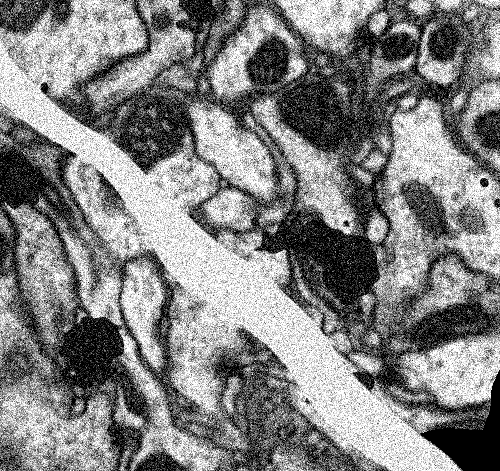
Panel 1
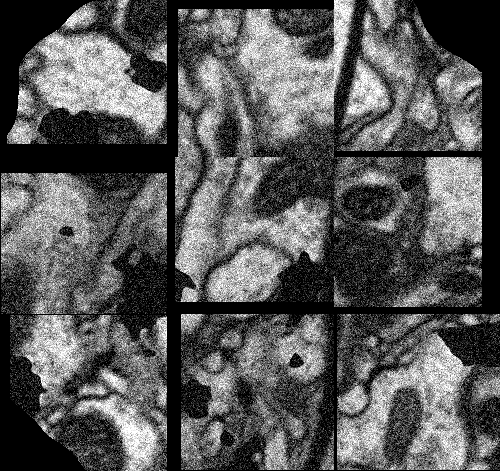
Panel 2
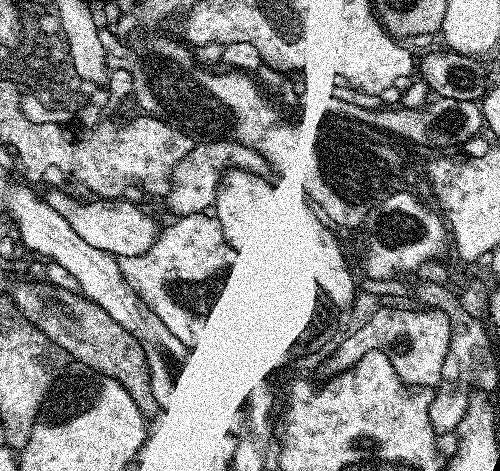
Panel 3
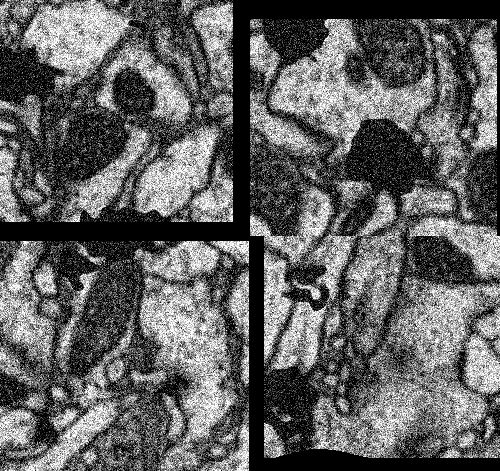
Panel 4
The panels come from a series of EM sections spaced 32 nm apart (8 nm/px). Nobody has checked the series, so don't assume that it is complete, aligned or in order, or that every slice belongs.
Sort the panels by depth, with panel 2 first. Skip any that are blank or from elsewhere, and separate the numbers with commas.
2, 3, 4, 1

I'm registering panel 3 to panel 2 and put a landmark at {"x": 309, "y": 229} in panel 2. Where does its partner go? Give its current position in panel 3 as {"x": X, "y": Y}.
{"x": 193, "y": 252}

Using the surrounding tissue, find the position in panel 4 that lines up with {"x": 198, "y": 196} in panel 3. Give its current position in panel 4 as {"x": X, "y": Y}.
{"x": 193, "y": 248}

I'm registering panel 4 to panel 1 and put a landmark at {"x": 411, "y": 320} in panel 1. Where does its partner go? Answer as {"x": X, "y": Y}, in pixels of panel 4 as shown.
{"x": 16, "y": 374}

